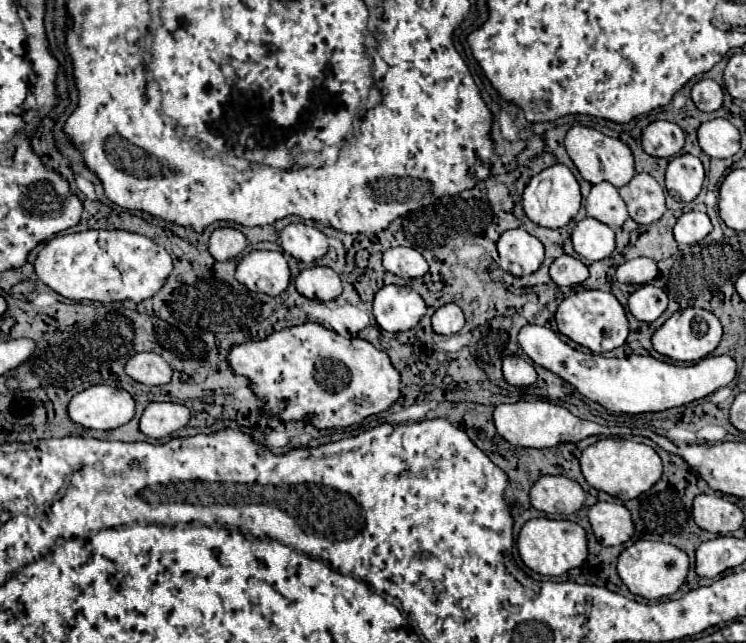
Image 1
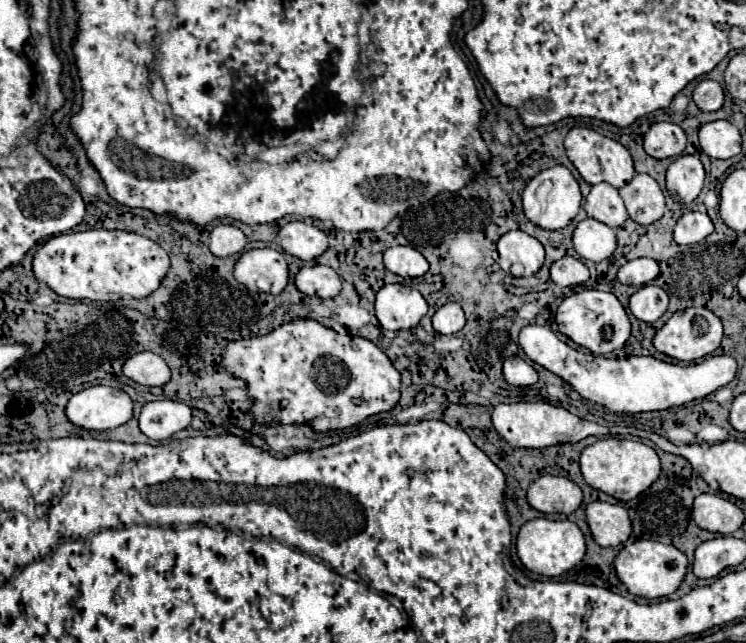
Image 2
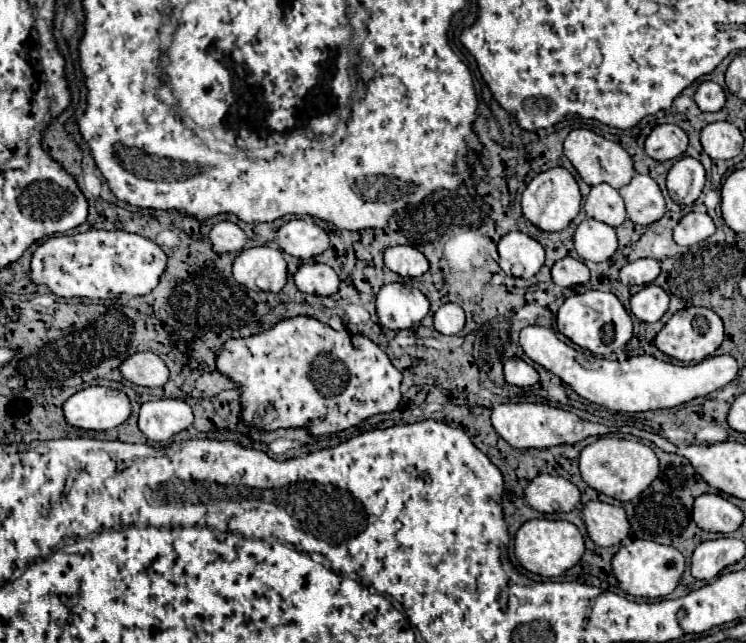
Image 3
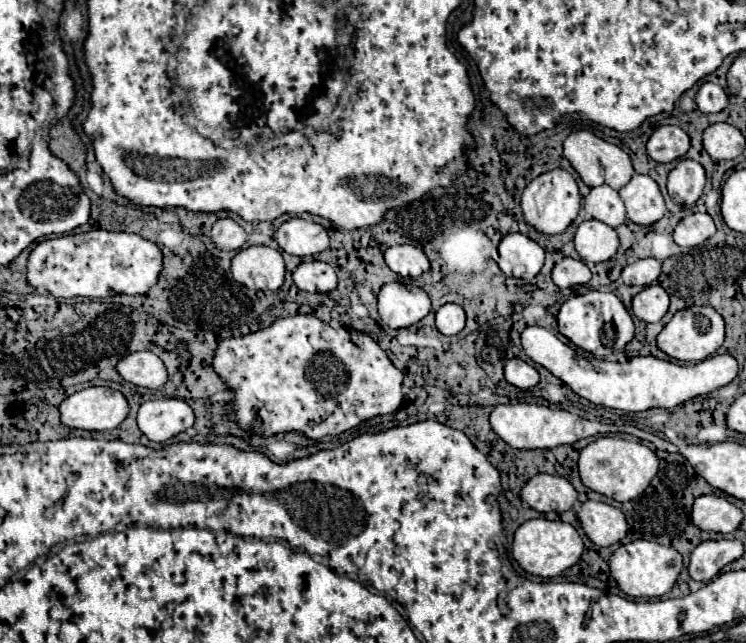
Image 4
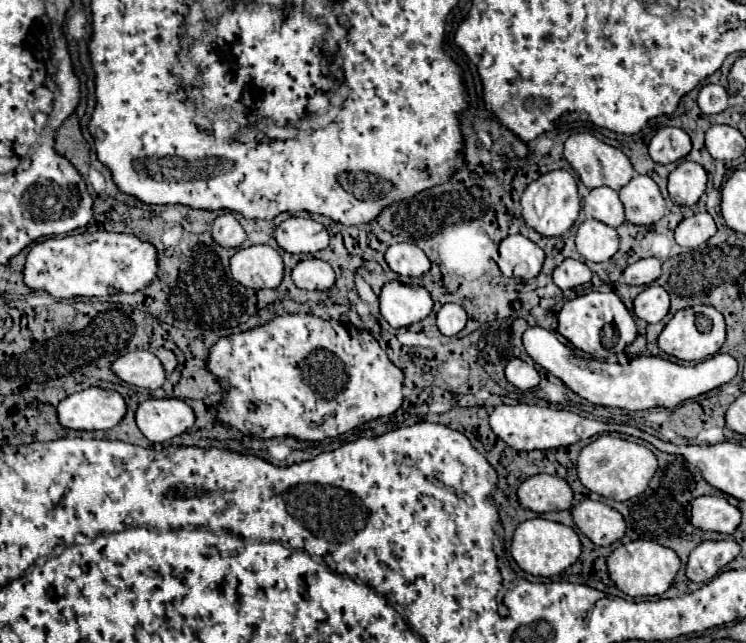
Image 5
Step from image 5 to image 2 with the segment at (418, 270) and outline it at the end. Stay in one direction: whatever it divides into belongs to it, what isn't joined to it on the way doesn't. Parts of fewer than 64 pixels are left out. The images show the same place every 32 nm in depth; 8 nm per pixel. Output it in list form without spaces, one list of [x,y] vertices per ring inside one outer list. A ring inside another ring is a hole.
[[[394,246],[384,252],[386,270],[402,278],[418,278],[428,272],[426,258],[412,246]]]

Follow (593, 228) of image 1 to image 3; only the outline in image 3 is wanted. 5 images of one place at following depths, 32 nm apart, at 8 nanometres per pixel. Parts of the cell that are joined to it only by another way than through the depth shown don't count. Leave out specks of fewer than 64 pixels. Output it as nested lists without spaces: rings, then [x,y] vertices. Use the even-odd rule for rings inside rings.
[[[584,220],[574,232],[574,246],[582,260],[604,262],[618,248],[616,230],[598,220]]]

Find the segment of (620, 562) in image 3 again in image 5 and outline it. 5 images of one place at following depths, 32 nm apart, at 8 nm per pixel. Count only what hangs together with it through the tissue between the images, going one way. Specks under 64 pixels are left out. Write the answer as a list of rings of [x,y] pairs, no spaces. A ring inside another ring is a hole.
[[[634,540],[628,544],[620,544],[606,560],[608,566],[608,576],[616,584],[618,590],[624,594],[636,598],[636,596],[660,596],[668,590],[672,584],[678,568],[680,568],[680,558],[676,556],[674,550],[664,548],[656,542],[650,540]]]

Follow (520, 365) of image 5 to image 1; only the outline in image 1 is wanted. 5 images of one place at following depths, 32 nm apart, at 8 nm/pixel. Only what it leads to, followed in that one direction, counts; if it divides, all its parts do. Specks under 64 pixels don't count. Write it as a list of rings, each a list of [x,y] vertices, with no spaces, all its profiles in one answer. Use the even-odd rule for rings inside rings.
[[[508,356],[502,362],[502,370],[504,370],[504,378],[508,384],[512,386],[530,386],[536,382],[536,370],[532,364],[528,364],[524,358],[520,356]]]

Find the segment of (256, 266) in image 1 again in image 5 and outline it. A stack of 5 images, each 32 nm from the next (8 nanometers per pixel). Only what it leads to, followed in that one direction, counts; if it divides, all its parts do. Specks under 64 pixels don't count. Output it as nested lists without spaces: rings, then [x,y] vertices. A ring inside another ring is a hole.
[[[254,244],[240,248],[230,258],[232,278],[246,288],[276,288],[284,276],[284,264],[272,246]]]

